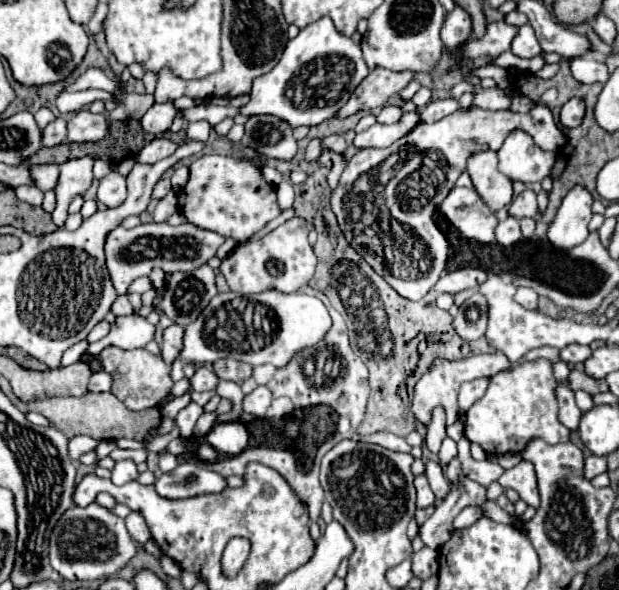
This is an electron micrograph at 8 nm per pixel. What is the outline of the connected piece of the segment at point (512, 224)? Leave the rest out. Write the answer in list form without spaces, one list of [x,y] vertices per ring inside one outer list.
[[[507,218],[503,222],[499,222],[499,226],[495,228],[495,238],[501,246],[511,246],[515,242],[521,240],[521,228],[519,228],[519,222],[515,218]]]

